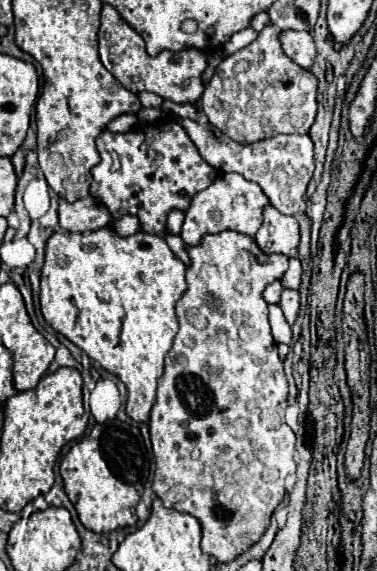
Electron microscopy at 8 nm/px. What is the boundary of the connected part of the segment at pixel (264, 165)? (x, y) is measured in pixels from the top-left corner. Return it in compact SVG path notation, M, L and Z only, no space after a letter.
M187 119L187 135L199 149L201 157L215 167L217 171L235 171L243 175L249 181L255 181L261 185L265 195L271 199L271 205L277 207L283 215L299 215L301 203L305 201L307 183L311 181L313 167L315 167L315 153L313 153L313 141L309 135L273 135L271 139L263 139L253 145L239 145L227 135L223 135L219 129L215 129L211 123L197 123L193 119Z

